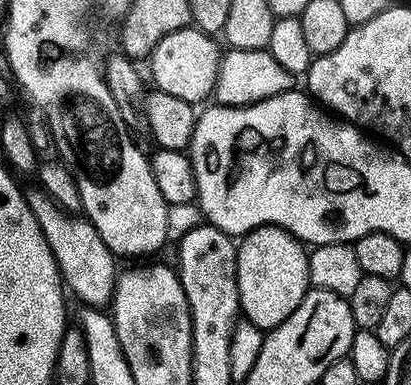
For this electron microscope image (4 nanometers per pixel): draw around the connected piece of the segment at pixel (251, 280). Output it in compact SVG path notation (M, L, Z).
M259 227L255 231L242 236L238 244L237 253L237 285L239 286L239 306L245 319L248 319L255 327L260 327L260 332L266 333L271 328L281 325L297 305L306 297L311 278L309 277L309 265L307 264L308 252L304 244L295 236L290 235L280 227Z

